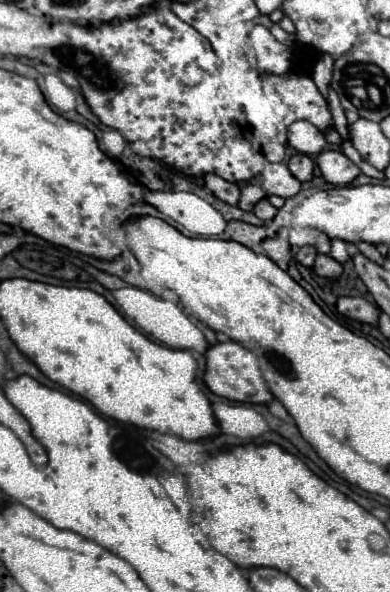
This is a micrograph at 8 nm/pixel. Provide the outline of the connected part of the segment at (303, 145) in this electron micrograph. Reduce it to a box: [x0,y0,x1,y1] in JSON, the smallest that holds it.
[288,121,327,156]

